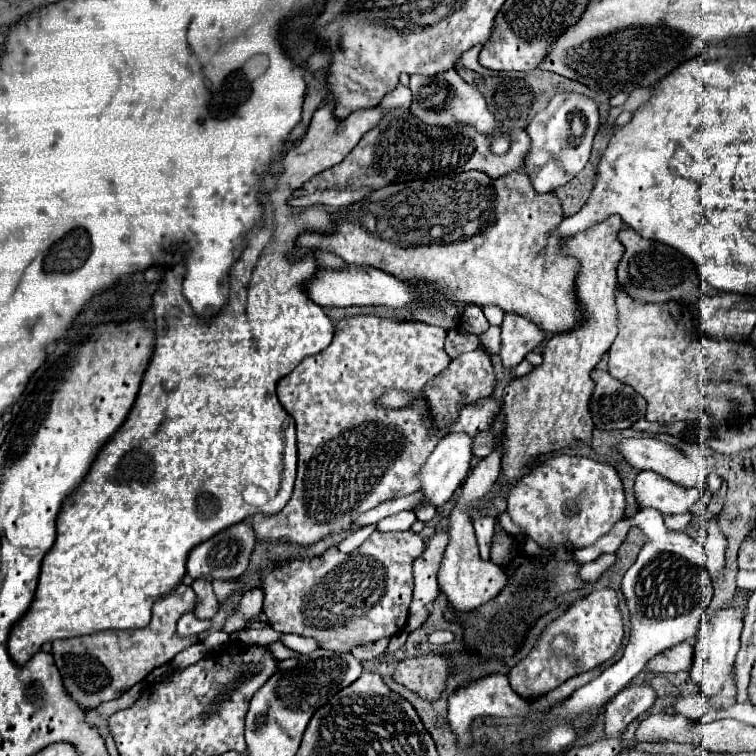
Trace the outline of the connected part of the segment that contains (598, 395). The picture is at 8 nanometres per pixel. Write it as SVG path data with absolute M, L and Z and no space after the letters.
M593 370L595 382L589 410L599 430L625 430L645 416L645 400L631 386L621 384L609 372Z

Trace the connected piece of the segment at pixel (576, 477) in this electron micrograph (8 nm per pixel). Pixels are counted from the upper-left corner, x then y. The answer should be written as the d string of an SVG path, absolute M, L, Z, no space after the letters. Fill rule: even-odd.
M557 454L527 474L507 496L507 512L529 538L539 546L571 544L575 548L591 546L607 534L625 514L623 482L617 470L583 456ZM575 506L579 514L567 516L565 510Z

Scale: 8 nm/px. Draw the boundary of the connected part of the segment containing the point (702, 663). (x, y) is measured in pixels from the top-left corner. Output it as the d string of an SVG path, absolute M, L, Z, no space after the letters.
M735 590L735 596L729 600L727 608L717 610L715 616L703 618L699 624L691 676L699 684L701 692L707 692L711 696L711 708L729 708L735 704L735 690L731 688L731 664L735 662L735 654L739 650L739 636L743 630L745 616L743 604L747 602L747 594L747 590Z

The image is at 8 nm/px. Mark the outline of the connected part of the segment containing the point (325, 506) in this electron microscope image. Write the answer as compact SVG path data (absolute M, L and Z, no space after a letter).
M353 316L343 318L335 326L333 342L327 350L305 358L291 374L279 380L277 396L281 406L293 416L297 426L297 448L299 448L299 470L297 482L291 500L277 514L255 514L251 518L257 540L287 540L297 544L313 544L335 530L345 530L347 520L353 514L367 512L381 502L407 496L419 490L417 474L427 462L427 456L433 452L437 442L451 432L467 432L473 436L473 452L479 452L479 458L489 456L493 446L493 420L499 416L503 402L495 398L479 400L471 406L465 406L453 426L443 432L431 432L427 428L427 416L423 400L417 400L411 408L391 412L375 408L375 400L387 390L407 390L419 394L429 378L443 372L451 358L443 350L447 332L439 326L427 326L419 322L397 322L377 316Z

